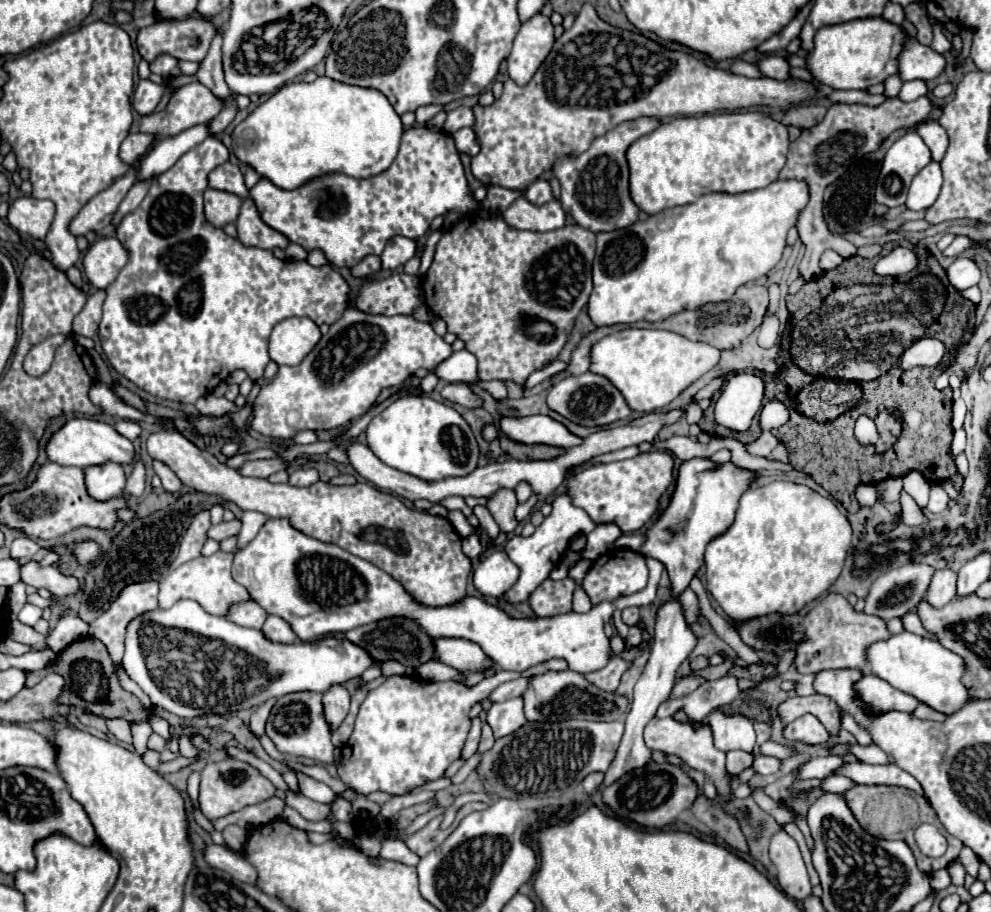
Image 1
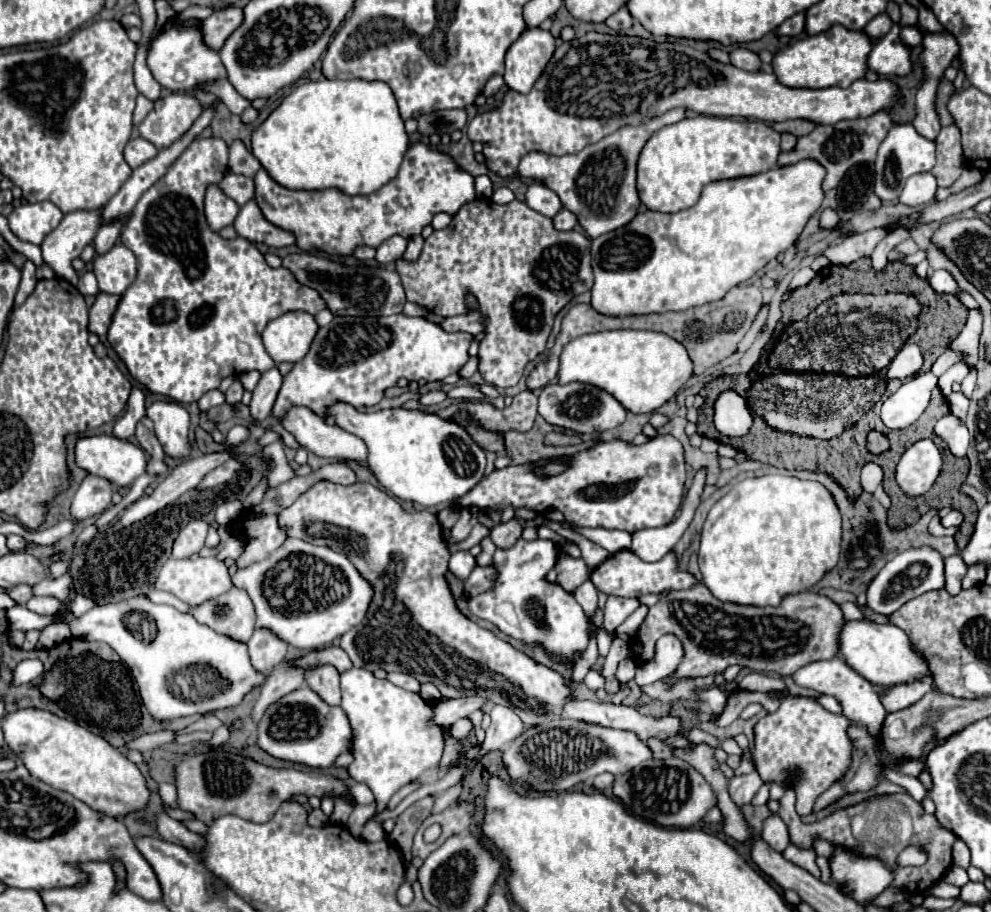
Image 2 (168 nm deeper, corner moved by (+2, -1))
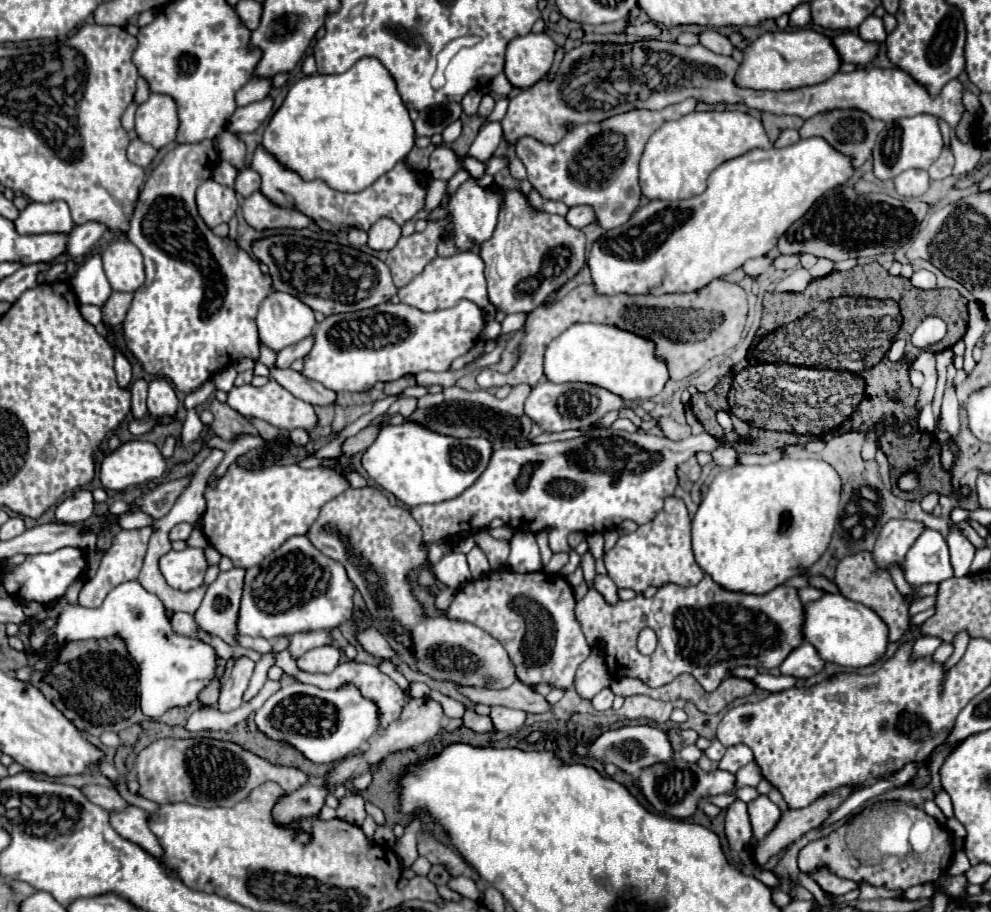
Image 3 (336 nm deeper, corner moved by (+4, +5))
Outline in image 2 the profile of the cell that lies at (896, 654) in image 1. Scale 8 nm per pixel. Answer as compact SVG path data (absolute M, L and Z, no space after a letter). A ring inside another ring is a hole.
M848 620L842 628L842 658L874 686L910 684L926 676L934 678L930 672L930 662L916 650L906 632L898 630L894 624Z

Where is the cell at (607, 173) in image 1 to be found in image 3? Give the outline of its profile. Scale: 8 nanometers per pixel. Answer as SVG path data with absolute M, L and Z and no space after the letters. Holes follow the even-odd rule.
M688 98L684 102L666 106L660 112L630 110L602 122L580 124L568 130L566 136L556 144L542 144L532 136L524 136L516 144L516 156L524 162L528 180L542 198L560 200L570 208L582 204L592 206L602 228L618 228L640 204L642 192L638 184L638 162L648 138L658 130L660 124L690 114L696 104L696 98Z

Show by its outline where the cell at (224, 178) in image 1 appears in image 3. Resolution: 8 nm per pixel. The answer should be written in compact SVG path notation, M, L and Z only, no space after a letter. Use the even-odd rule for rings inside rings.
M242 170L240 174L238 174L238 178L236 178L236 182L234 182L234 190L238 192L238 194L242 194L244 198L246 196L250 196L252 192L256 192L256 190L260 190L260 176L254 172L254 170Z

